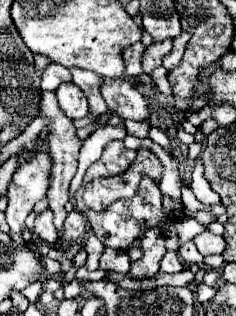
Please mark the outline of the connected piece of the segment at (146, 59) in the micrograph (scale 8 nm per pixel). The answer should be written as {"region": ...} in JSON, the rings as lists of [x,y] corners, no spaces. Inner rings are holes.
{"region":[[[167,39],[163,43],[151,43],[143,53],[143,71],[141,71],[141,75],[151,75],[151,71],[155,67],[159,67],[161,59],[169,53],[171,53],[171,39]]]}

